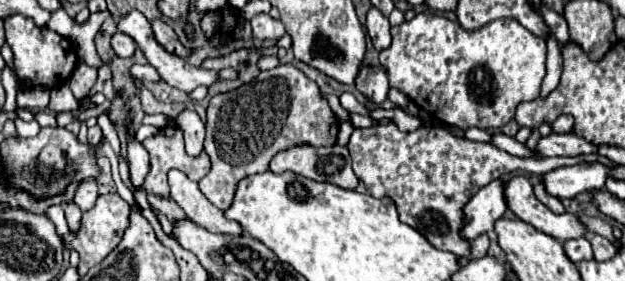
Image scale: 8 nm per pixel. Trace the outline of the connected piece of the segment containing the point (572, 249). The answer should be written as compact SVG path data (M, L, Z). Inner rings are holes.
M587 238L565 240L563 248L565 248L565 254L569 256L569 260L575 264L579 264L583 260L593 260L593 250L591 250L591 244Z

